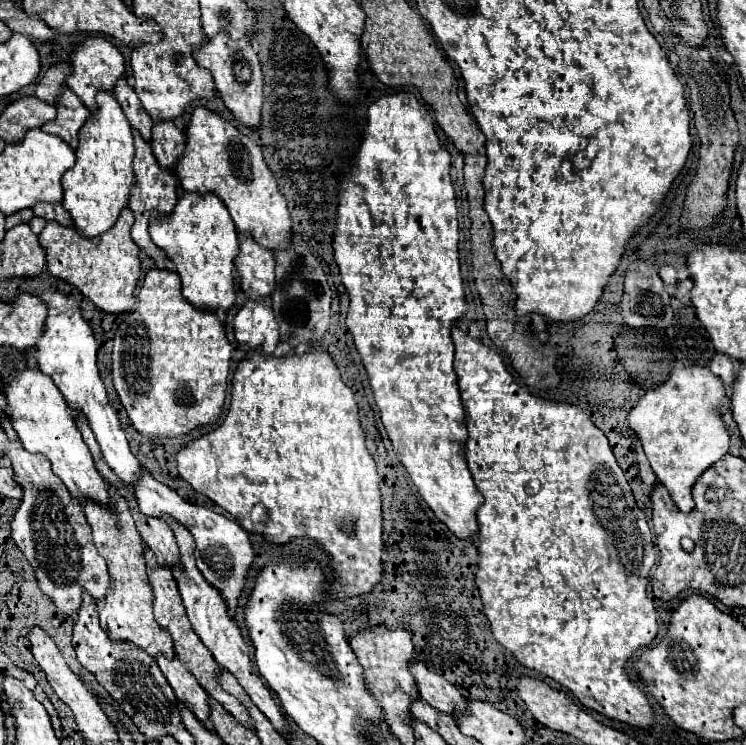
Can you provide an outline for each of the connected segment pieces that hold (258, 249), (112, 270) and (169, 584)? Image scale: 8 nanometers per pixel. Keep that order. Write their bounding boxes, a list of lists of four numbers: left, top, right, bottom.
[[235,234,275,298],[39,208,139,314],[143,542,253,728]]

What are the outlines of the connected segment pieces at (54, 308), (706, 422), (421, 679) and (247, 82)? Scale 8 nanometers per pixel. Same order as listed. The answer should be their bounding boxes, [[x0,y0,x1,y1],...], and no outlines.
[[37,288,139,486],[627,364,729,512],[409,660,465,714],[193,30,263,126]]

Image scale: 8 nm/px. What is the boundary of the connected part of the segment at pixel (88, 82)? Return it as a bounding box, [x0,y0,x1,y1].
[67,36,125,112]

